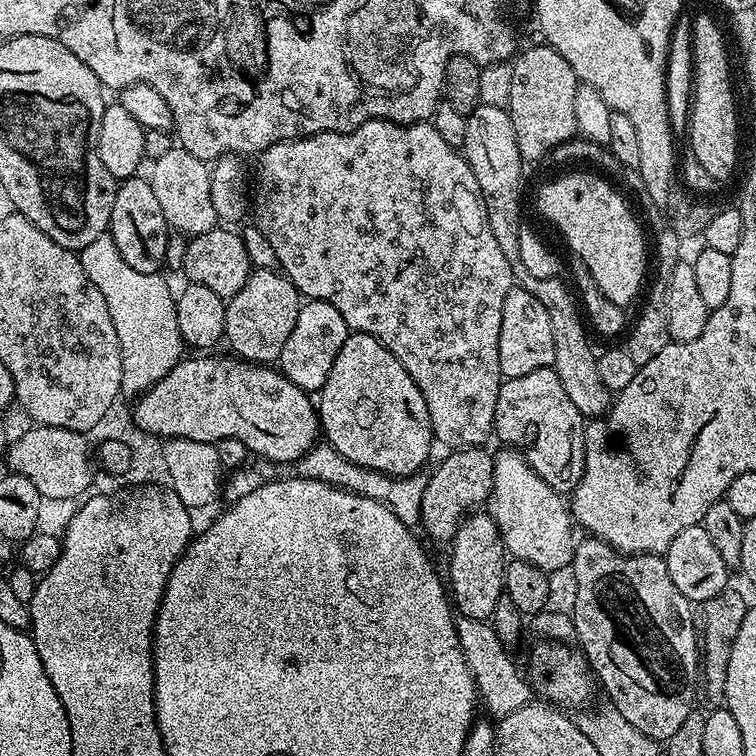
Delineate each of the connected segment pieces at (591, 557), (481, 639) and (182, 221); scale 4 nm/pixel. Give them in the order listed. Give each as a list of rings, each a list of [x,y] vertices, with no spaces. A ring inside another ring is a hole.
[[[584,538],[584,541],[575,545],[572,553],[571,566],[574,572],[574,594],[570,615],[573,620],[573,630],[575,632],[575,643],[579,651],[584,653],[588,660],[589,669],[600,684],[604,687],[604,692],[609,696],[611,707],[616,708],[631,726],[636,726],[642,734],[648,735],[652,740],[667,742],[670,734],[682,726],[682,721],[694,710],[694,701],[698,696],[698,653],[696,651],[696,626],[694,623],[694,608],[685,596],[670,582],[670,570],[666,566],[664,556],[660,554],[645,554],[633,556],[627,552],[620,552],[616,548],[611,548],[606,542],[595,538]]]
[[[458,614],[455,620],[455,630],[458,634],[459,645],[462,646],[463,657],[470,666],[475,678],[477,695],[481,705],[492,714],[495,719],[509,716],[522,705],[529,704],[534,698],[534,689],[531,683],[520,674],[512,662],[509,649],[493,630],[489,621],[466,618]]]
[[[174,146],[162,158],[151,161],[152,176],[150,183],[154,190],[154,198],[158,198],[158,206],[162,206],[162,214],[166,218],[169,229],[191,238],[198,234],[206,234],[217,227],[218,219],[211,201],[211,171],[203,160],[194,158],[184,148]]]

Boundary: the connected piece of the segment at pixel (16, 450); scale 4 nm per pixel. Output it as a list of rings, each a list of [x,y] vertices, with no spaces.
[[[36,424],[28,427],[32,428],[26,429],[17,440],[15,437],[9,443],[6,453],[8,464],[12,467],[9,469],[17,476],[30,478],[45,501],[83,497],[92,484],[92,464],[94,468],[94,452],[88,449],[89,437],[85,433],[62,430],[58,426]]]

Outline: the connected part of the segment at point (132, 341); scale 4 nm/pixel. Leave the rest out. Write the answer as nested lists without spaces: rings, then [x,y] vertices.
[[[104,233],[90,242],[90,245],[79,251],[79,258],[87,277],[94,283],[106,299],[106,308],[113,319],[115,333],[118,335],[119,353],[122,354],[122,386],[121,393],[131,398],[139,397],[148,391],[173,369],[183,357],[184,343],[181,331],[178,330],[177,308],[175,293],[171,292],[163,275],[139,274],[127,265],[126,260],[119,254],[111,233]]]

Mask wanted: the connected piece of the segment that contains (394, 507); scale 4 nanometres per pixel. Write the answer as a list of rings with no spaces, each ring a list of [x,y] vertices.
[[[326,442],[317,443],[305,454],[303,458],[296,461],[294,465],[295,475],[302,478],[310,478],[318,482],[326,482],[335,488],[341,488],[347,492],[358,494],[362,498],[374,498],[374,502],[382,502],[407,528],[415,529],[422,518],[422,496],[426,490],[428,476],[417,474],[414,476],[387,476],[378,470],[370,470],[366,466],[358,466],[350,462],[350,458],[342,458]]]

